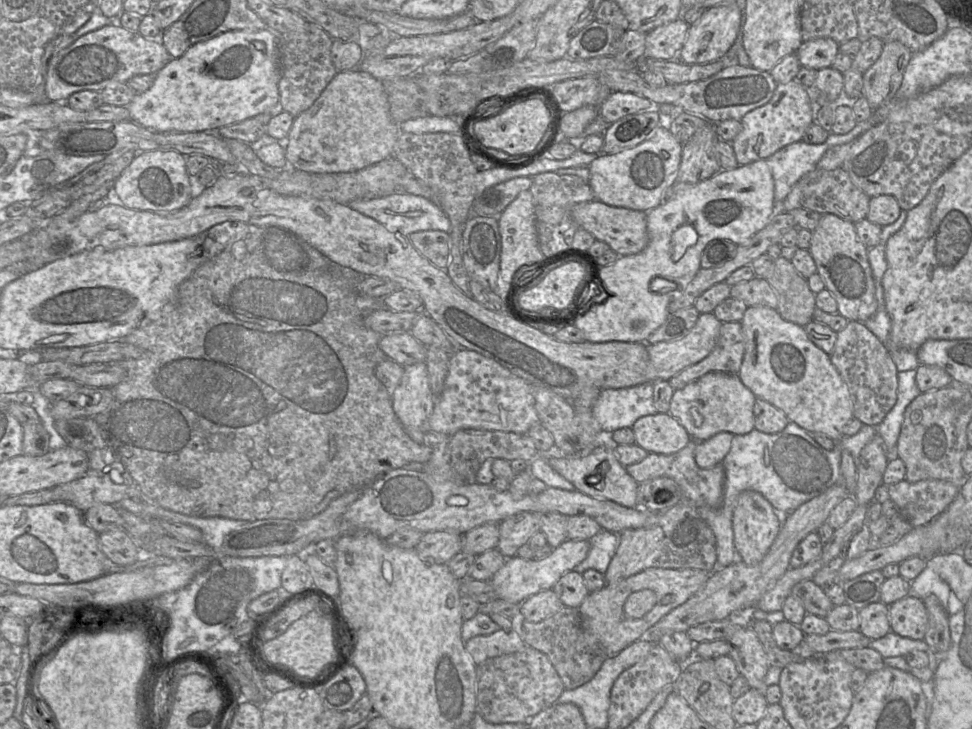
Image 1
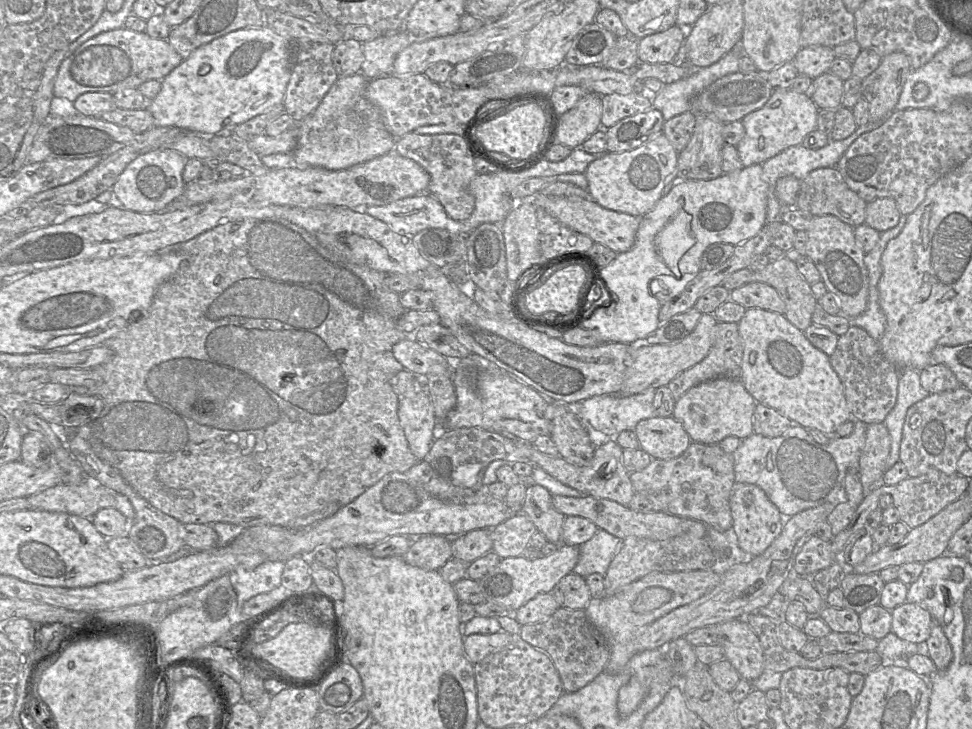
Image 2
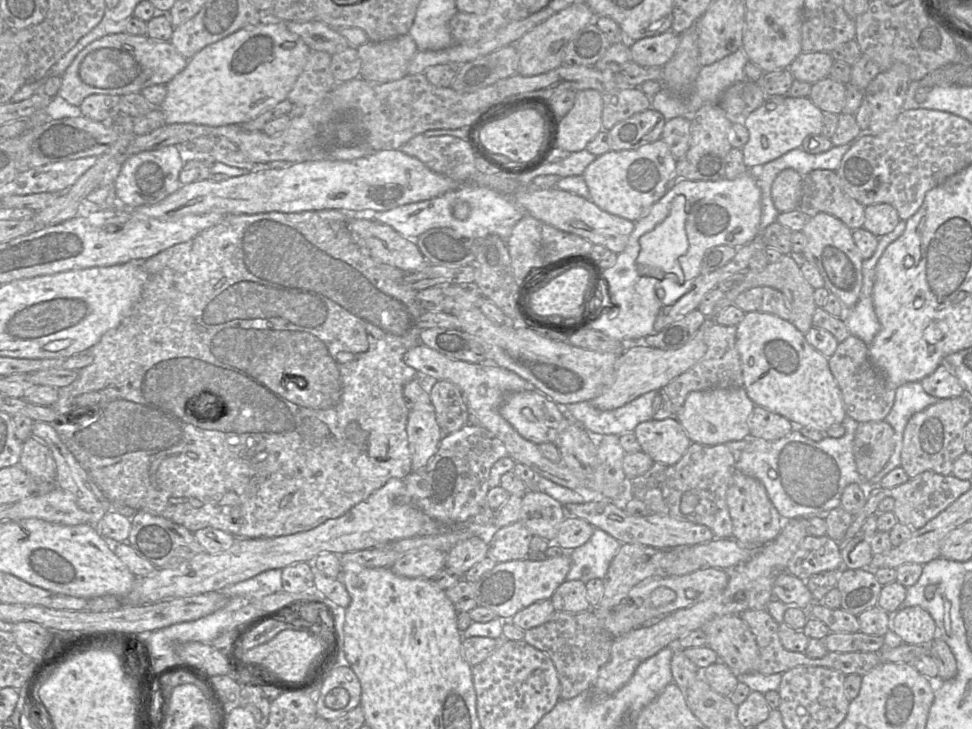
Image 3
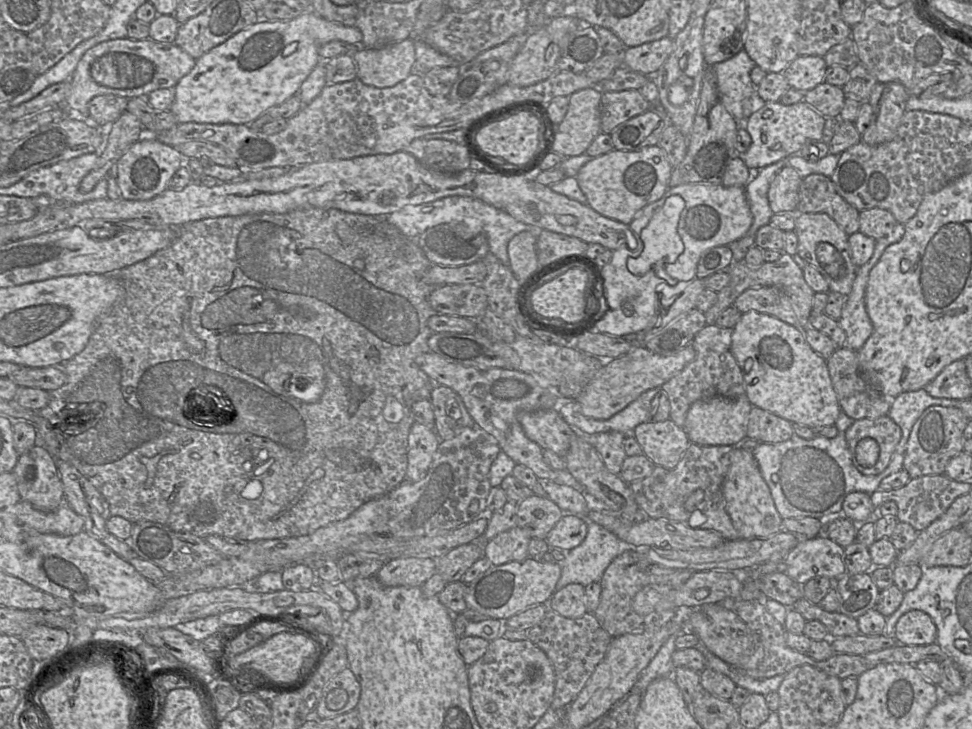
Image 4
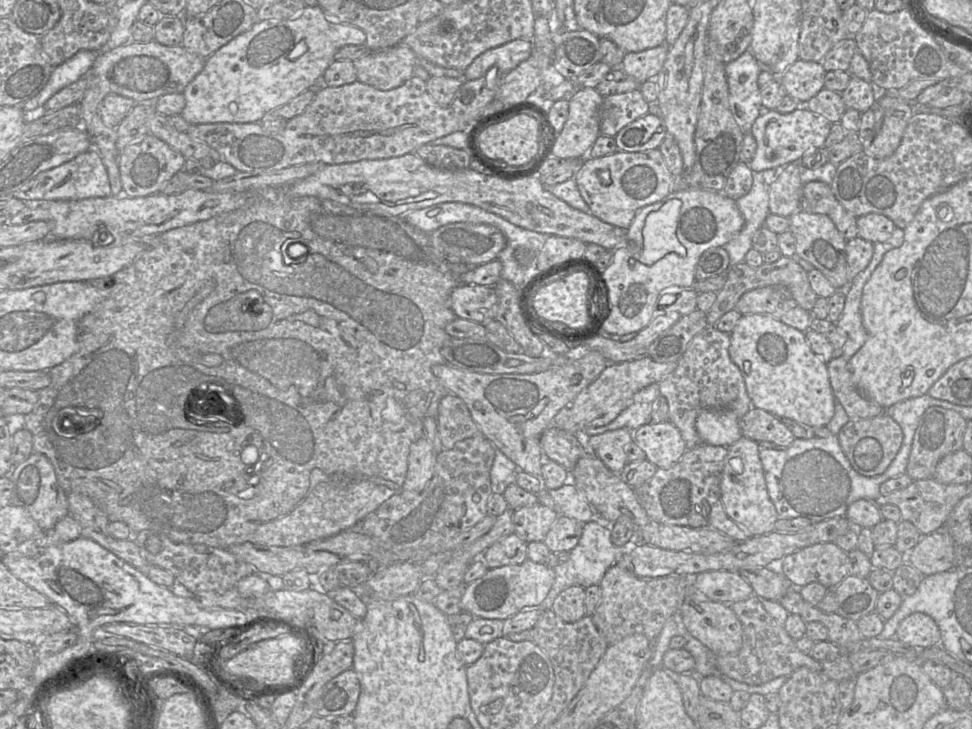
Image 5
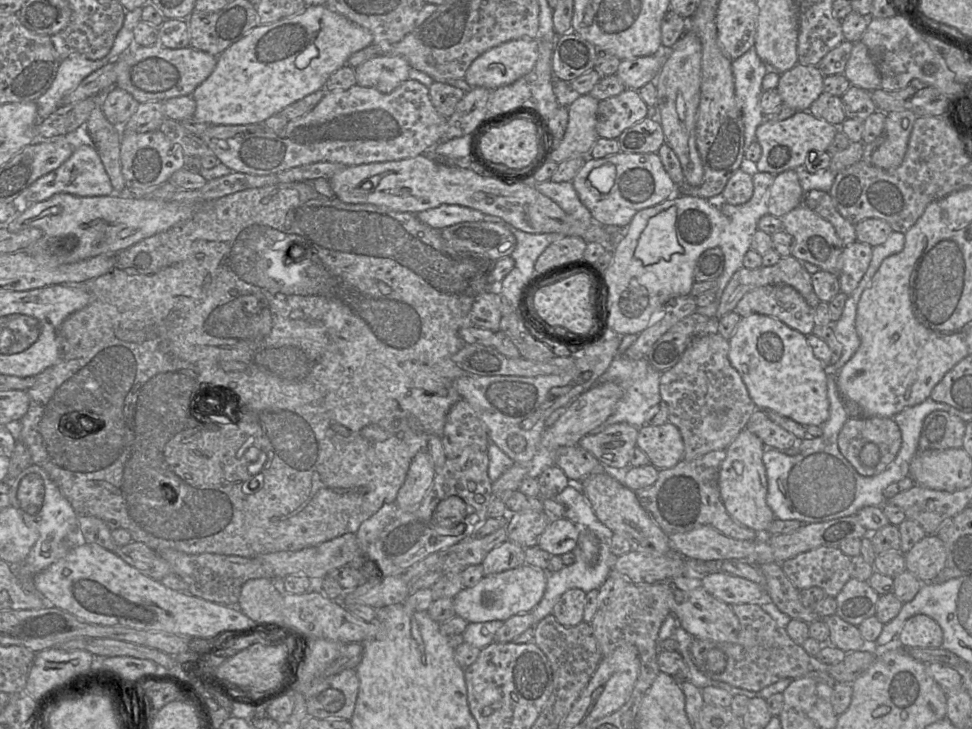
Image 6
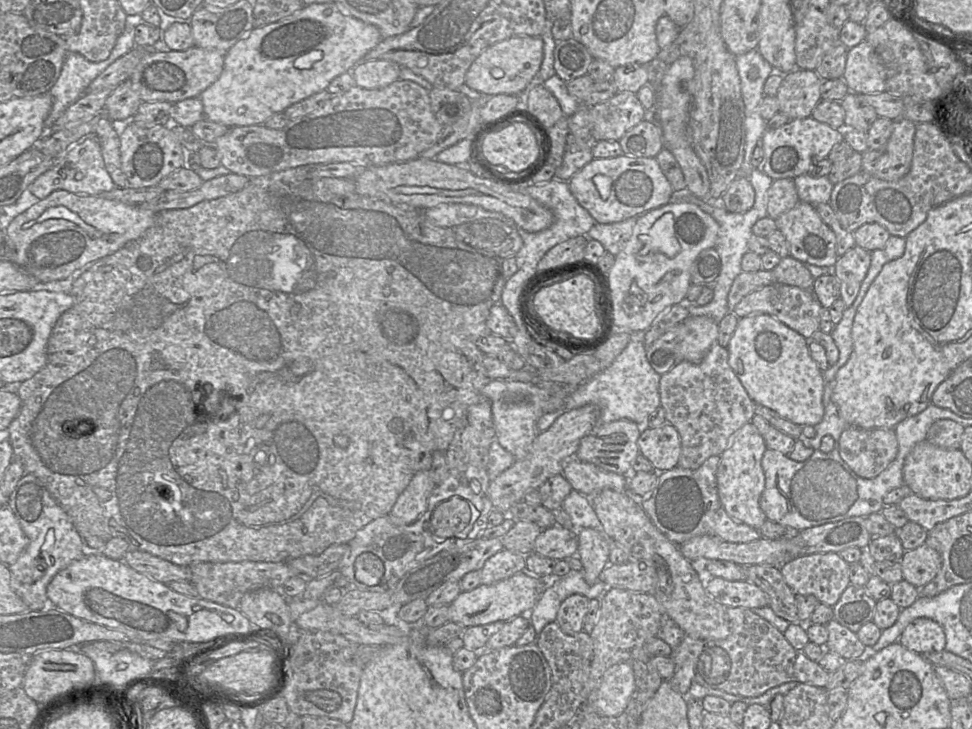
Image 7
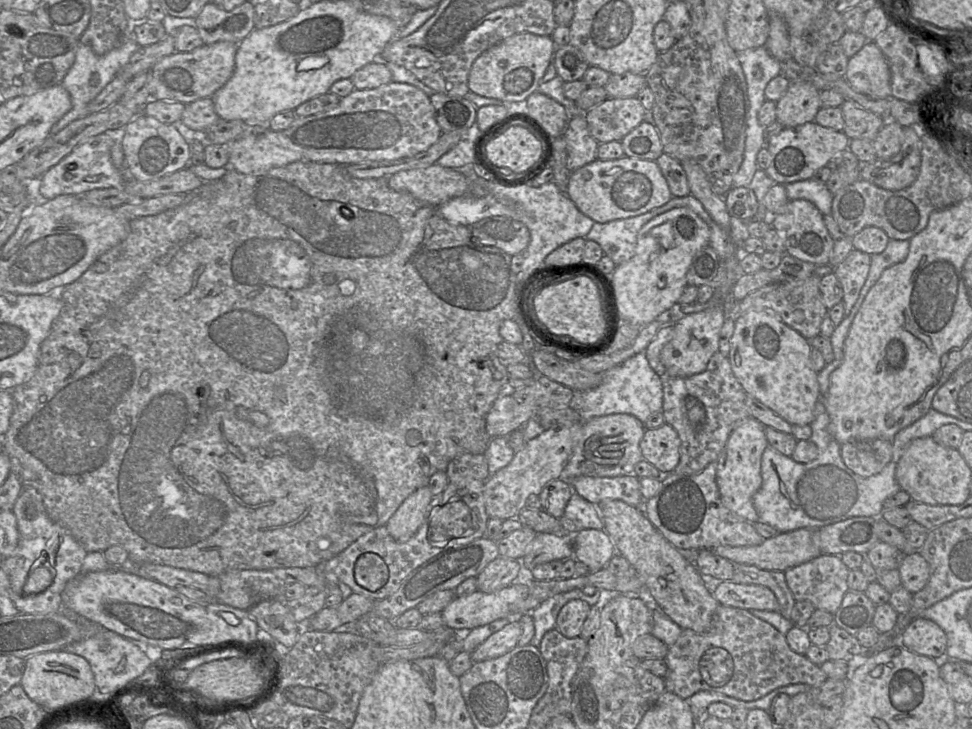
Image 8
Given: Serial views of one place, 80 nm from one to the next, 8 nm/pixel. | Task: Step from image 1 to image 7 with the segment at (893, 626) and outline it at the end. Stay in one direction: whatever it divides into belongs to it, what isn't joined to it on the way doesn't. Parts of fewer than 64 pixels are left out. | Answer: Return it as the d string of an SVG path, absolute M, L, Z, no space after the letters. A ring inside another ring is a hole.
M920 617L908 624L898 642L910 651L930 654L945 649L946 635L939 623Z

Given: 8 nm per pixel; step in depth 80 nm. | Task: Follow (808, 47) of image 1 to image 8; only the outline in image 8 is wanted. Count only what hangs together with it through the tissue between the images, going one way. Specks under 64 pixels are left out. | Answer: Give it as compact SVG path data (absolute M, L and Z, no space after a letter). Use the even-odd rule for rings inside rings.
M790 82L785 94L776 102L776 120L785 128L796 127L814 121L820 108L820 91L811 83Z

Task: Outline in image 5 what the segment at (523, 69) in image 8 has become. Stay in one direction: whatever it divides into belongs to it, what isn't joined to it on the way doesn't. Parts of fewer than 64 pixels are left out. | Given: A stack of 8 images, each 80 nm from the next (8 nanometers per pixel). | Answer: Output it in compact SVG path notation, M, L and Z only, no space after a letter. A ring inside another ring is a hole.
M515 39L491 48L472 61L464 71L464 78L475 80L483 77L491 67L497 67L499 73L505 75L528 59L532 50L533 43L530 39Z

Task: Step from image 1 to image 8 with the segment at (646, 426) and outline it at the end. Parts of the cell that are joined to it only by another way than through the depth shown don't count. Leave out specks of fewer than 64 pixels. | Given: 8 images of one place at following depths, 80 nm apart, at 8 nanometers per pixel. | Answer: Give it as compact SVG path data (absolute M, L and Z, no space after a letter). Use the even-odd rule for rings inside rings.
M666 422L655 429L646 429L640 442L643 459L663 475L673 473L680 462L681 441L677 431Z

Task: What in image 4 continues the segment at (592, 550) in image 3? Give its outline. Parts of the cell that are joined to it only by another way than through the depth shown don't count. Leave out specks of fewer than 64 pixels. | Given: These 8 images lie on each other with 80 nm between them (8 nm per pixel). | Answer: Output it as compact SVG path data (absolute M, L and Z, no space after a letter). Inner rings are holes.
M588 522L584 541L567 551L565 559L560 563L561 576L556 591L572 583L586 587L590 583L601 582L610 563L625 550L635 548L603 526Z

